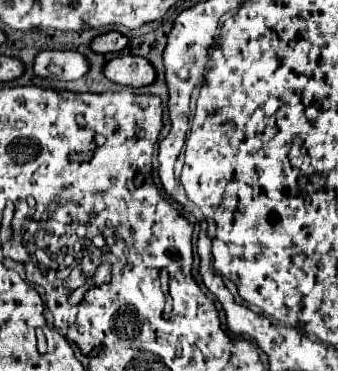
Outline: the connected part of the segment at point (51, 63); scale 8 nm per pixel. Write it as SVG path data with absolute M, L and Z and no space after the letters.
M76 50L40 52L34 60L34 72L42 78L78 80L88 72L88 60Z

